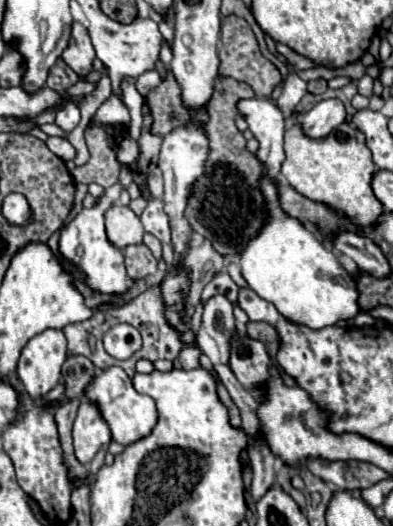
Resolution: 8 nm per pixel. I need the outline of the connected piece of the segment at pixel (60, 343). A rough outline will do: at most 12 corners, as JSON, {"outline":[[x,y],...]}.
{"outline":[[62,330],[34,336],[18,360],[18,380],[32,400],[60,382]]}

